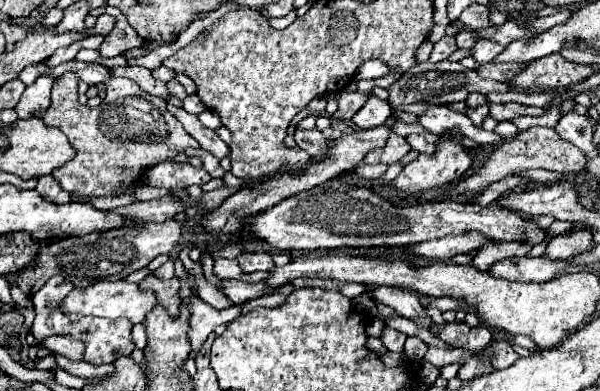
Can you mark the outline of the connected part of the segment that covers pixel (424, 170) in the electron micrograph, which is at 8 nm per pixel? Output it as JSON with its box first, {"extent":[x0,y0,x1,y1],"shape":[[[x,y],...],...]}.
{"extent":[392,128,472,194],"shape":[[[460,128],[446,130],[438,140],[436,152],[434,154],[420,154],[416,160],[406,164],[404,170],[398,174],[398,178],[392,180],[392,186],[396,186],[398,190],[404,190],[406,194],[416,194],[416,192],[430,190],[430,188],[444,186],[444,184],[458,180],[472,166],[472,152],[460,142],[462,138],[464,136],[462,136]]]}

